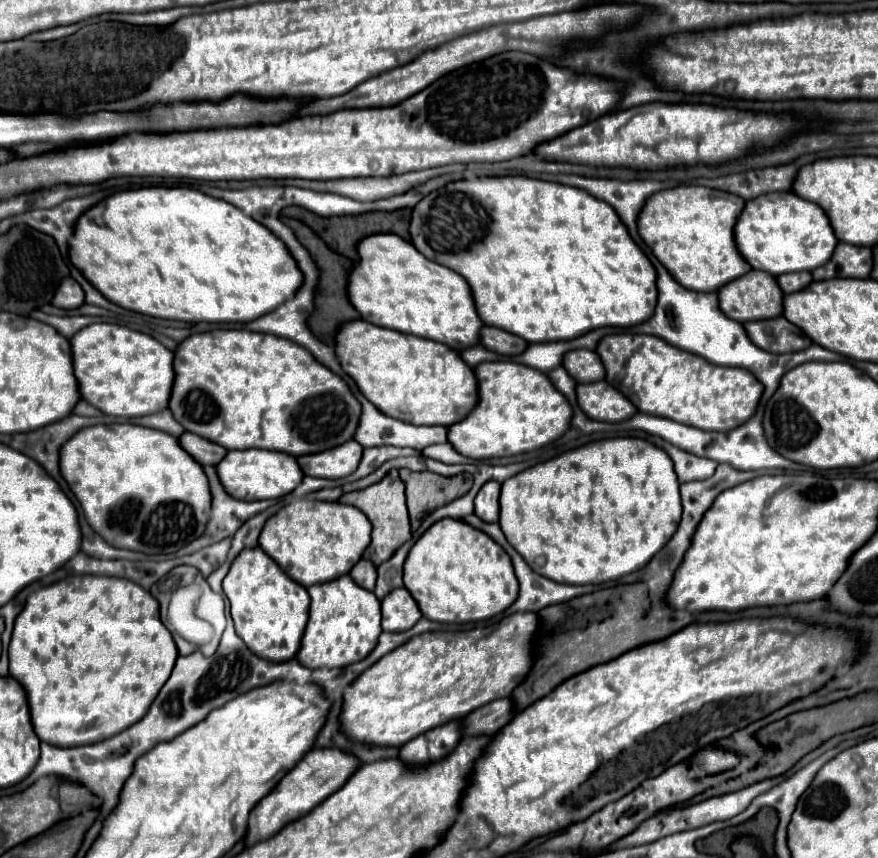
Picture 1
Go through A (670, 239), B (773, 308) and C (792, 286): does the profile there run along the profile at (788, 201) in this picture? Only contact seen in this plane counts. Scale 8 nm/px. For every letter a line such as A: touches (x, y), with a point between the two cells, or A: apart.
A: touches (733, 238)
B: touches (764, 271)
C: touches (793, 271)

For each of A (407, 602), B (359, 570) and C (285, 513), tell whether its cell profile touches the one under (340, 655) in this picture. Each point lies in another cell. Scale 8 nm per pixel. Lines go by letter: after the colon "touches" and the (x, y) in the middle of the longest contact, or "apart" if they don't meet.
A: touches (380, 616)
B: touches (360, 584)
C: touches (328, 581)

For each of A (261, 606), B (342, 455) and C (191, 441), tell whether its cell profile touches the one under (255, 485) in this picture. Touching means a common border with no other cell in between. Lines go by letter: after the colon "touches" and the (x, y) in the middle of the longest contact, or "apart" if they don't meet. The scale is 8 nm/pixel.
A: apart
B: touches (299, 467)
C: touches (222, 458)

